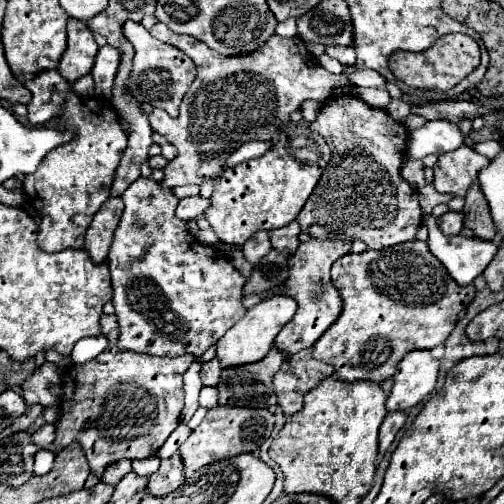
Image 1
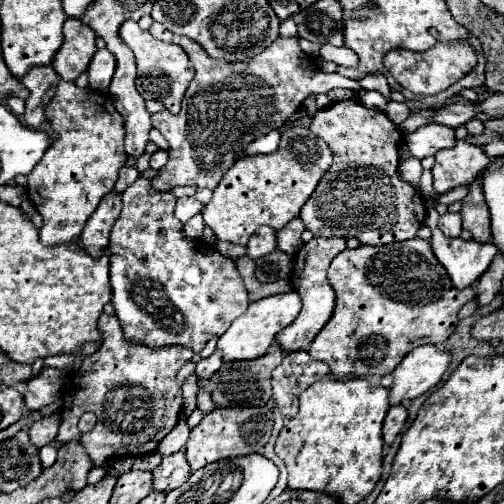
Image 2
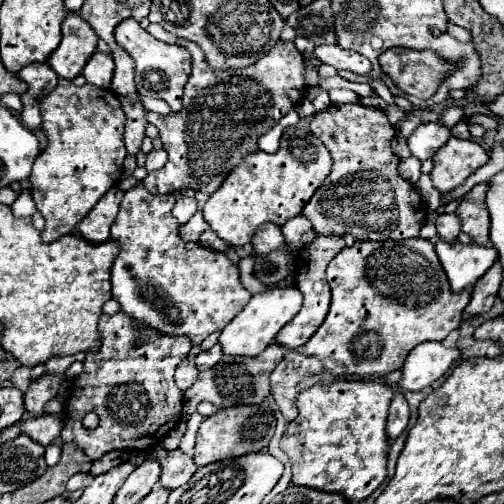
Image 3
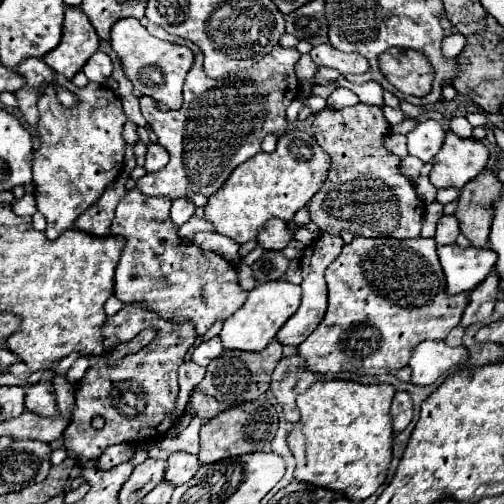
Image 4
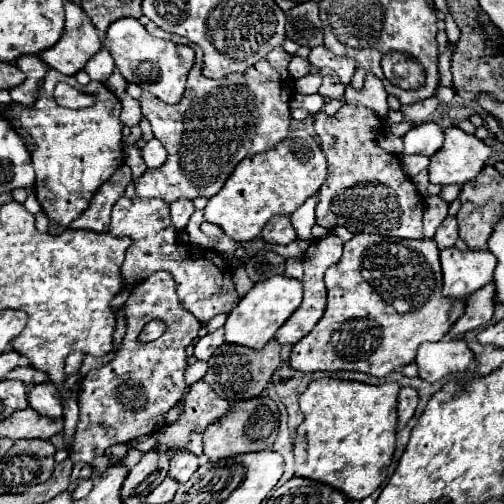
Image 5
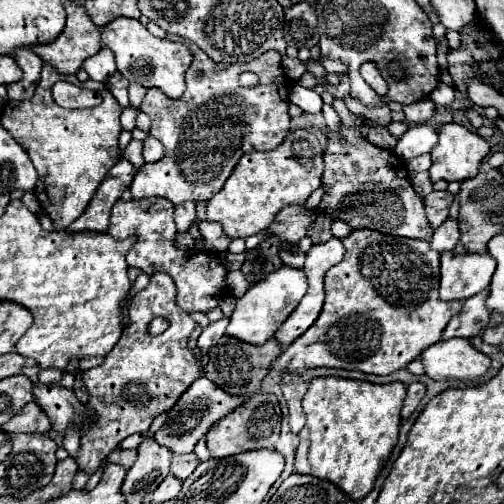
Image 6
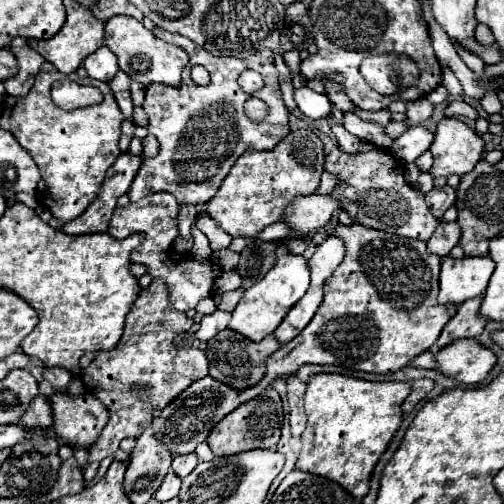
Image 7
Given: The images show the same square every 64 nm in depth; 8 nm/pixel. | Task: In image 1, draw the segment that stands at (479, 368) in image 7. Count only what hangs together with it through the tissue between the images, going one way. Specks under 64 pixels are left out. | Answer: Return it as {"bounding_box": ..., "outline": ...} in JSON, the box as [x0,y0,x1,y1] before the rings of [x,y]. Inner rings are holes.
{"bounding_box":[386,350,440,412],"outline":[[[430,350],[408,352],[394,374],[394,388],[386,402],[388,412],[408,410],[422,402],[436,386],[440,362],[430,358]]]}

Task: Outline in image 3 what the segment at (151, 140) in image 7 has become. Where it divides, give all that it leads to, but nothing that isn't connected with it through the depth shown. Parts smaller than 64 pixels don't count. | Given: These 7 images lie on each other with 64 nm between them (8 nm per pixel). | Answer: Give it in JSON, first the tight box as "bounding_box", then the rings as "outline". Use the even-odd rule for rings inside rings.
{"bounding_box":[146,150,168,172],"outline":[[[152,150],[152,152],[148,154],[148,160],[146,160],[146,170],[148,170],[148,172],[154,172],[154,170],[162,168],[166,162],[168,162],[166,150]]]}

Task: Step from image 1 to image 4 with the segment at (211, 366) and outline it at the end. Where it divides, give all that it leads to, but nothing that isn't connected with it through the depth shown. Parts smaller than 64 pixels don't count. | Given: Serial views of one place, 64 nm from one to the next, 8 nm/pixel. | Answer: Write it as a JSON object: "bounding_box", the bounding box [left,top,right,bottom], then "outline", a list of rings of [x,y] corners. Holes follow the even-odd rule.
{"bounding_box":[192,336,222,366],"outline":[[[216,336],[216,338],[208,340],[208,342],[202,342],[202,344],[194,350],[192,360],[194,360],[196,364],[200,364],[200,366],[208,366],[214,358],[220,356],[220,352],[222,352],[222,344],[220,344],[220,338]]]}

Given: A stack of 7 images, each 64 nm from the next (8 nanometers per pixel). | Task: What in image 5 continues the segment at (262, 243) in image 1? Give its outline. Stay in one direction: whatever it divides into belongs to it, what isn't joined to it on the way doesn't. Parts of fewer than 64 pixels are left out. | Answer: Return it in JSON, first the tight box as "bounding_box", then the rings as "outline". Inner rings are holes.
{"bounding_box":[262,216,296,244],"outline":[[[274,216],[264,228],[262,228],[262,238],[268,244],[290,244],[296,240],[296,232],[290,224],[290,218],[286,216]]]}

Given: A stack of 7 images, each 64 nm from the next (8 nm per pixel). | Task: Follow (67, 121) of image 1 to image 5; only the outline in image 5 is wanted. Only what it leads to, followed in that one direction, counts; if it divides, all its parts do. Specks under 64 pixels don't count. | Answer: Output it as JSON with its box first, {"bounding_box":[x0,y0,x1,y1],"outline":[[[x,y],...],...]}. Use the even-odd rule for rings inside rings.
{"bounding_box":[12,70,124,236],"outline":[[[50,70],[32,108],[12,104],[12,122],[36,142],[32,152],[32,166],[36,170],[34,192],[42,212],[48,216],[48,232],[56,236],[88,208],[98,188],[124,164],[120,100],[102,82],[80,86],[74,76]],[[58,82],[68,82],[78,92],[92,94],[96,98],[94,104],[80,110],[58,106],[52,94]]]}

